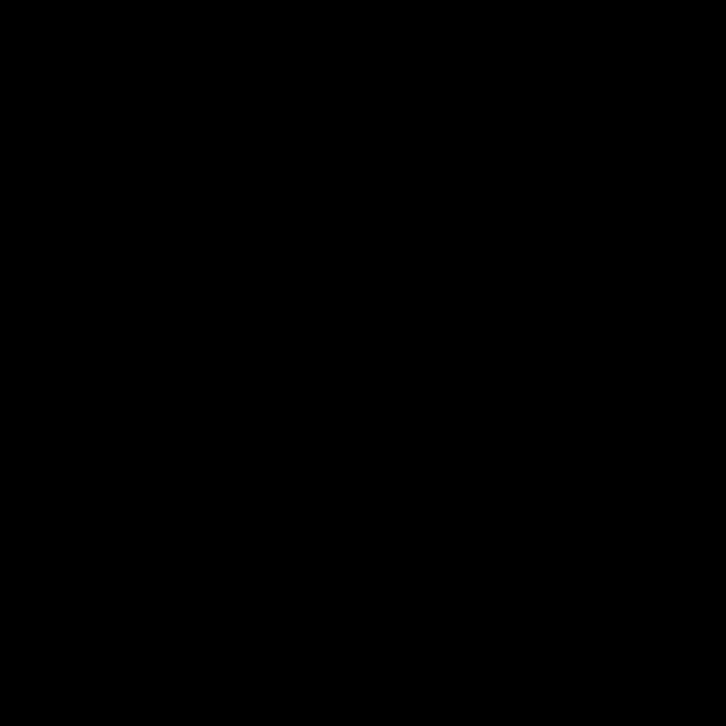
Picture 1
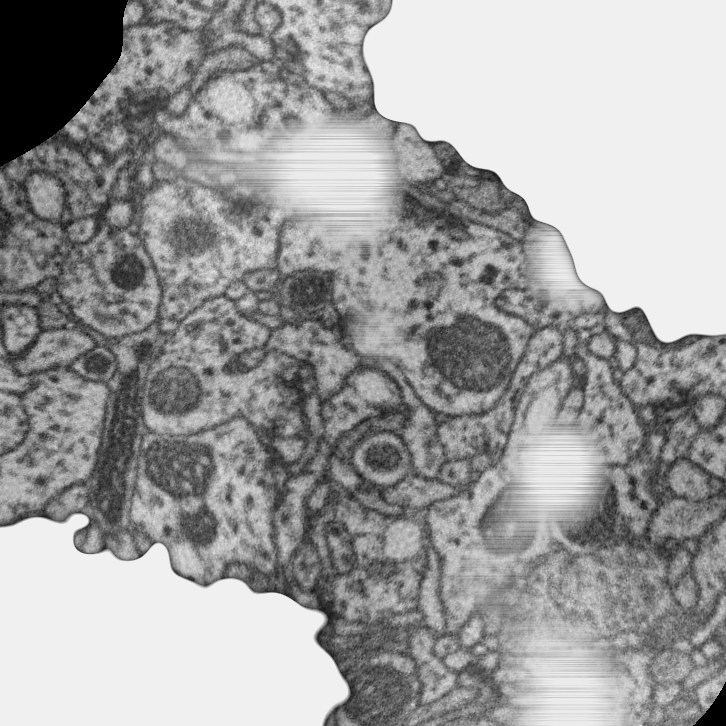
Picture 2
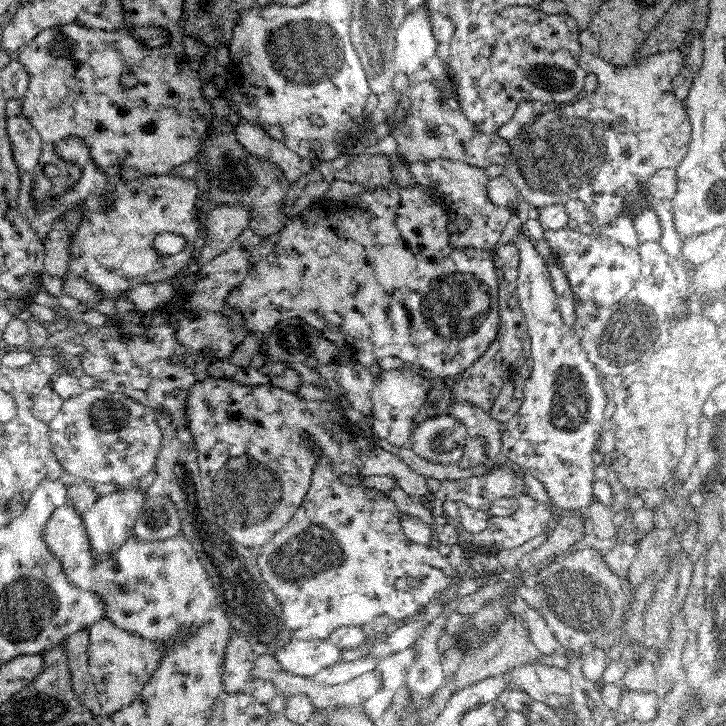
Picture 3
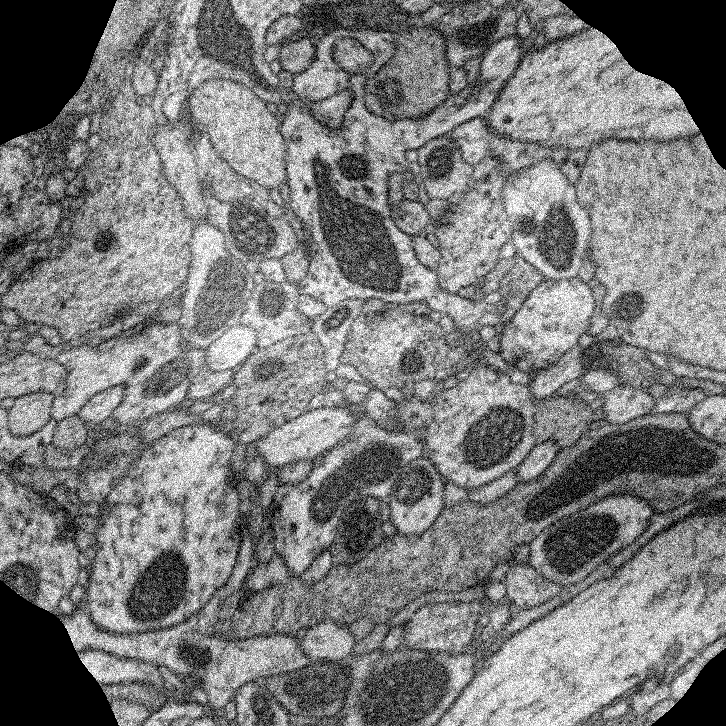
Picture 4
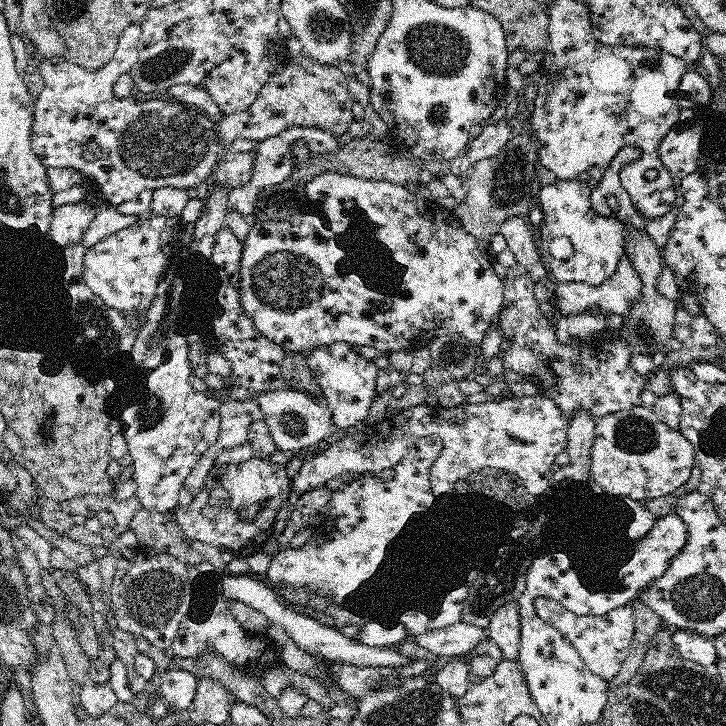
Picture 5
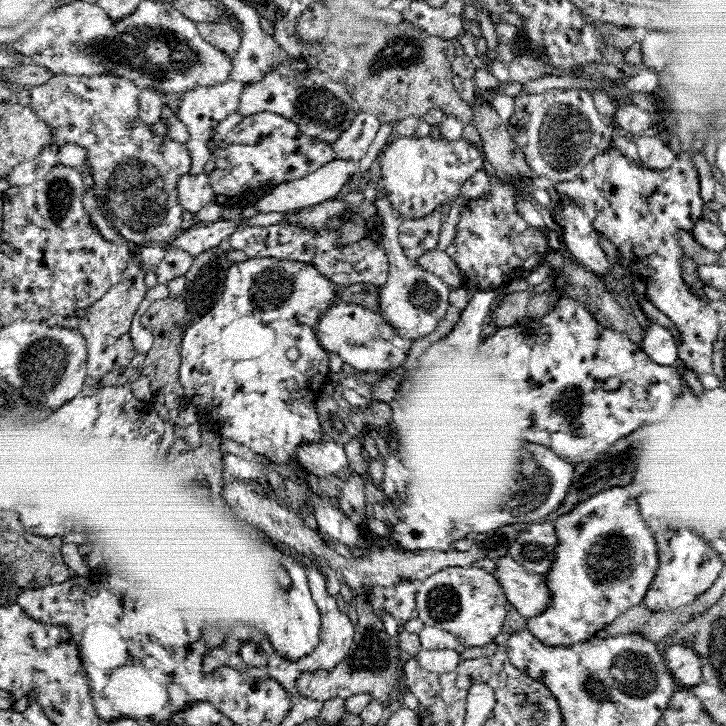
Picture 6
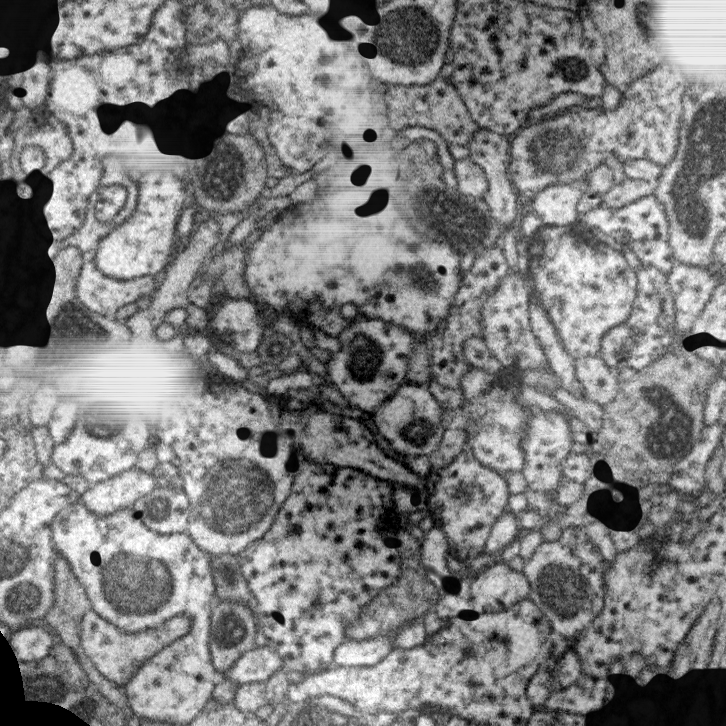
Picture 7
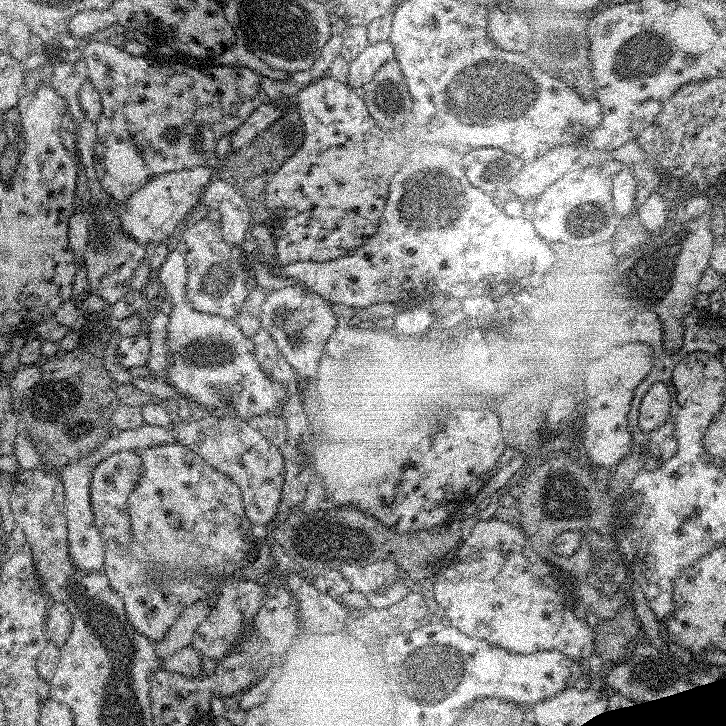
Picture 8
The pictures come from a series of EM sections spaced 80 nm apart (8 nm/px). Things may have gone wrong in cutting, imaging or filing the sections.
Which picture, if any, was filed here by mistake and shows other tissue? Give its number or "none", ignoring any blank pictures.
4

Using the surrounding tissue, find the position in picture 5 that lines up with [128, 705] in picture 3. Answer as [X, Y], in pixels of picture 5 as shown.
[597, 678]

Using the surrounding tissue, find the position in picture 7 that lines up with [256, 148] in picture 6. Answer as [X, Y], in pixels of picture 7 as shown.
[597, 273]

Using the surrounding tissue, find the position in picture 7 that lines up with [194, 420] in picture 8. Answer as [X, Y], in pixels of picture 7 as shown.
[541, 377]

